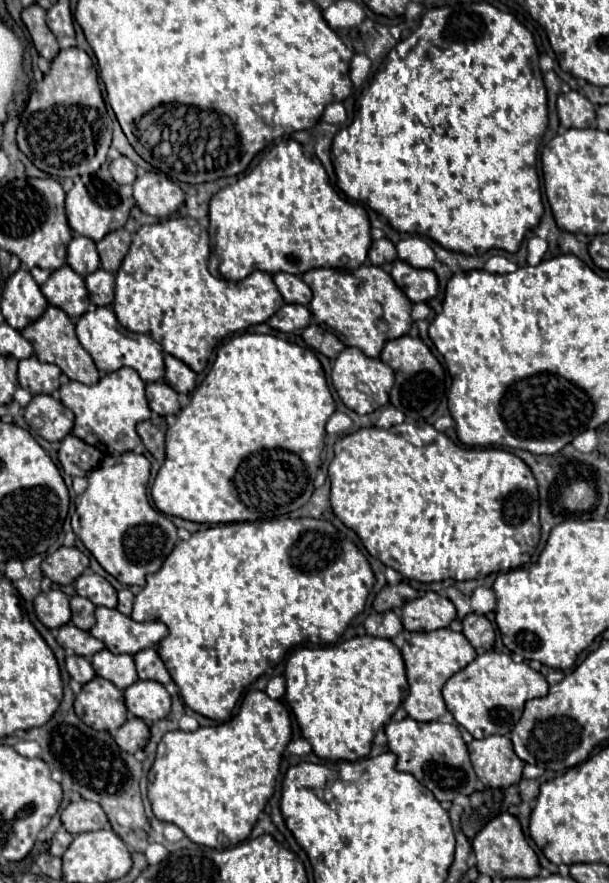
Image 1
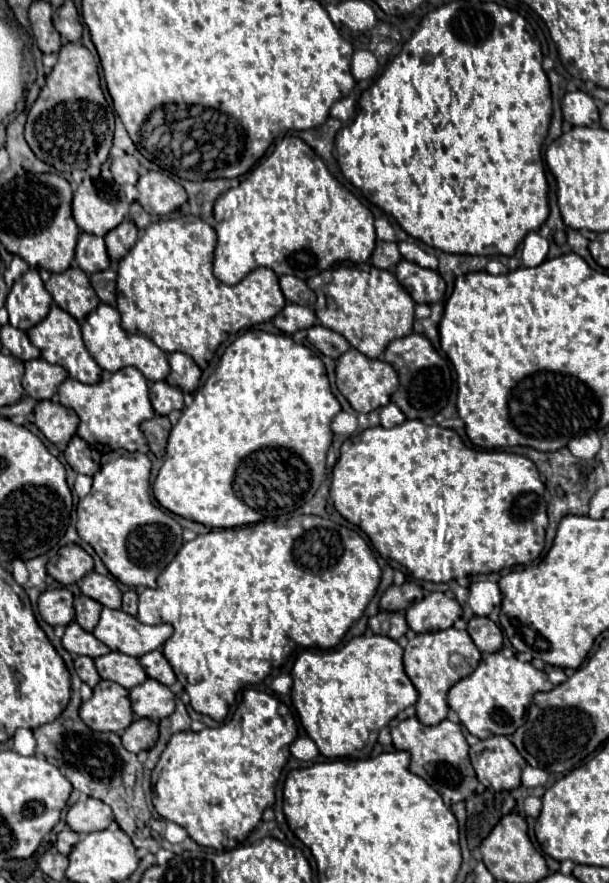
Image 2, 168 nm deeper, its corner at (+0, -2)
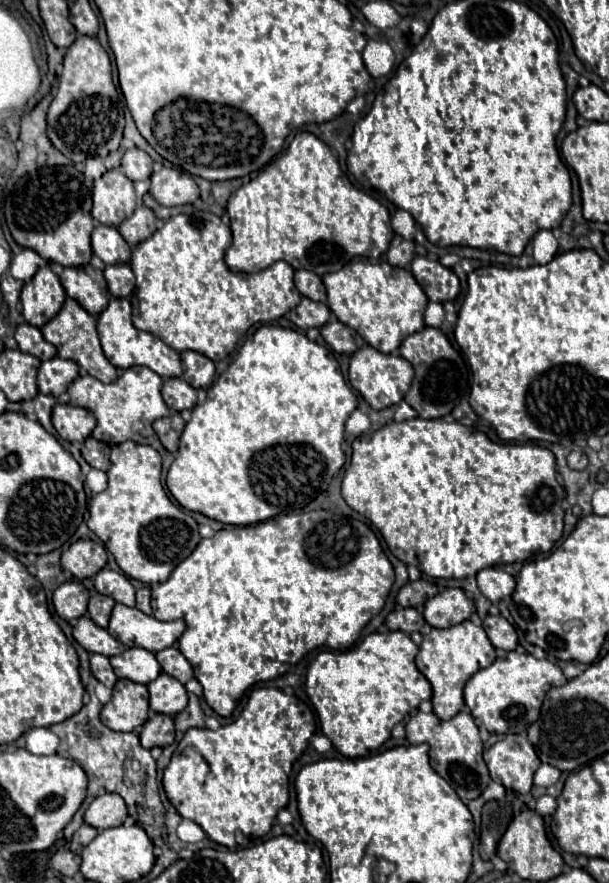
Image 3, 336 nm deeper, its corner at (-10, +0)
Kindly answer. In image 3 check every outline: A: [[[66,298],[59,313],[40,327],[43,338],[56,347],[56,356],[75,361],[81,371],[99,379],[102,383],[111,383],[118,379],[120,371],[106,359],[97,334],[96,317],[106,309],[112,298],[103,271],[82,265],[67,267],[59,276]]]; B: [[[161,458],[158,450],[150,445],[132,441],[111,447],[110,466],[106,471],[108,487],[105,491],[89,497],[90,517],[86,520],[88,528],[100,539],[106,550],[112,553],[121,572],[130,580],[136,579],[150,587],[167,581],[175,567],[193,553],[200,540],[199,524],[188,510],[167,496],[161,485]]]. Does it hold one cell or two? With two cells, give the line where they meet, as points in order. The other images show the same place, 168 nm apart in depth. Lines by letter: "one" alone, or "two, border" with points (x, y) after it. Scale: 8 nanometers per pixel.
A: two, border (66, 296), (72, 298), (84, 310), (95, 317)
B: one

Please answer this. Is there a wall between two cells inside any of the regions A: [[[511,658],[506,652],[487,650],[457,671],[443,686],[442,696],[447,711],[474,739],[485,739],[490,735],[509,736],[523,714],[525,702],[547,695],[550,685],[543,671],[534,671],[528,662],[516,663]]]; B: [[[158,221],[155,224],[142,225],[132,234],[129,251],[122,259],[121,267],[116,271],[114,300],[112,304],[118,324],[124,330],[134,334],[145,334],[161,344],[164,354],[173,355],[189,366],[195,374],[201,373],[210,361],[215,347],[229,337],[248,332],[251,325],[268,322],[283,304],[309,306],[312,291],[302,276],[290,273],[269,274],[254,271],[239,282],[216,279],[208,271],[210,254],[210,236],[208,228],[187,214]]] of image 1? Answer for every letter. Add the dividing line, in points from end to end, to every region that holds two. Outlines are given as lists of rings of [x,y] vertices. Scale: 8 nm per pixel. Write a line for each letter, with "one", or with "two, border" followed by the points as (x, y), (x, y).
A: one
B: two, border (272, 274), (272, 280), (284, 303)

